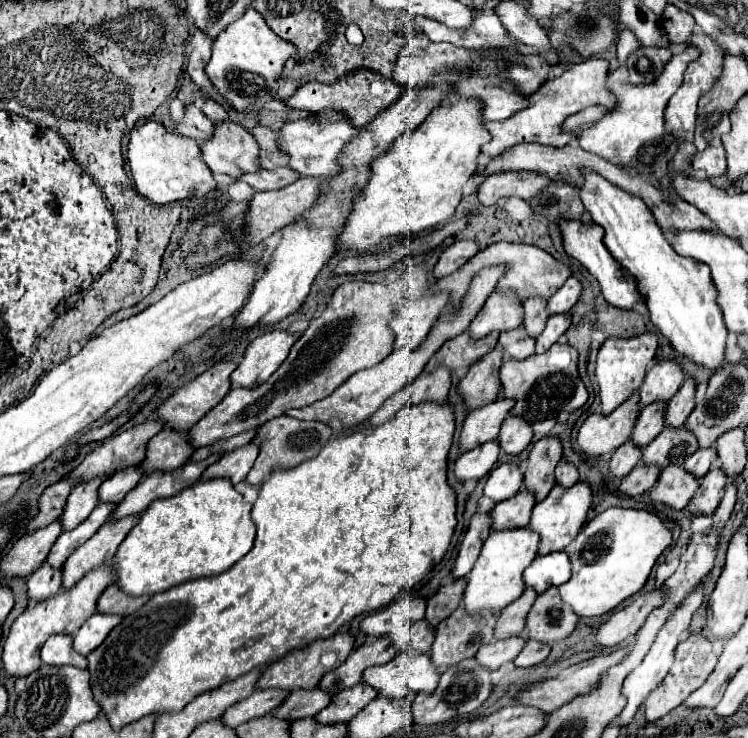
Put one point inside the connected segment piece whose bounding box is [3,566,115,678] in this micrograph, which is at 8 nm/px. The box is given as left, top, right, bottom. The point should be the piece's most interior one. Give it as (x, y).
(65, 613)

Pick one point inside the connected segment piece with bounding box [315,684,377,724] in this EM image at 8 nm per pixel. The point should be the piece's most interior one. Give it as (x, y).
(346, 704)

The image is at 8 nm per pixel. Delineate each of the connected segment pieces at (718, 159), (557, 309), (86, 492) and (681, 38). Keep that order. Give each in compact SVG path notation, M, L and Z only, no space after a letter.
M707 146L703 152L697 152L697 156L693 158L693 170L703 170L707 174L707 178L713 176L723 176L727 168L725 162L725 150Z
M567 278L565 284L547 300L547 312L549 314L565 314L569 308L577 302L581 294L581 282L577 278Z
M95 478L91 482L79 484L79 486L75 486L75 490L71 490L71 494L67 498L67 506L59 518L63 530L75 528L93 512L95 504L97 504L97 488L103 480L105 478Z
M667 6L665 14L661 16L661 26L669 34L671 42L683 44L687 40L687 36L691 34L691 30L695 30L695 20L691 18L691 14L687 14L675 6Z

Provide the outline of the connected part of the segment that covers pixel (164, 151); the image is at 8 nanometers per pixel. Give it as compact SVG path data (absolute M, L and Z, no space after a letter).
M149 120L133 128L129 138L127 160L131 176L135 180L135 190L151 202L171 204L187 200L191 194L195 194L197 198L205 198L207 194L217 190L213 174L211 170L207 170L207 164L199 154L199 144L193 138L185 138L177 132L167 130L163 124Z

